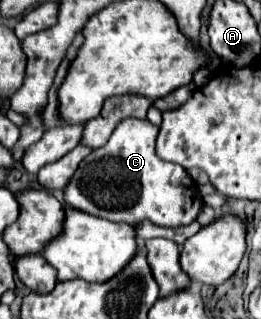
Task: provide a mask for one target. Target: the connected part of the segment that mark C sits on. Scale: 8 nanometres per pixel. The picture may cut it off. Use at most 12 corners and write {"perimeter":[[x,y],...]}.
{"perimeter":[[126,118],[64,190],[88,214],[192,224],[190,174],[156,156],[160,128]]}

